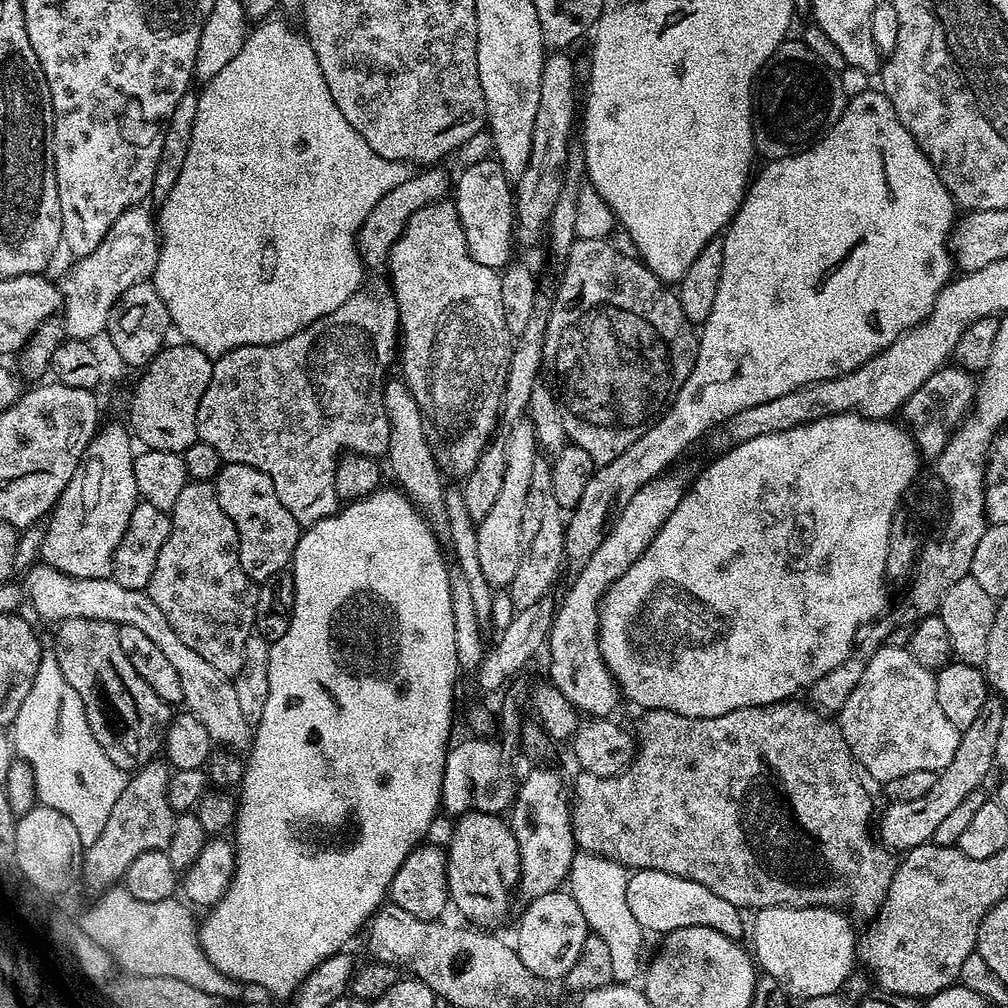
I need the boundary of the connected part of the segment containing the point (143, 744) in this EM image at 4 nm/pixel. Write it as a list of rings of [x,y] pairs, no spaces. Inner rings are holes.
[[[70,618],[63,621],[59,628],[60,637],[56,640],[54,655],[60,663],[62,674],[66,674],[66,682],[70,682],[74,690],[78,690],[86,710],[86,718],[90,722],[90,730],[94,738],[98,738],[102,750],[106,750],[108,757],[125,770],[139,770],[145,764],[153,763],[161,755],[164,734],[172,723],[174,708],[146,683],[138,670],[134,670],[130,658],[126,658],[126,650],[122,650],[119,627],[106,620]]]

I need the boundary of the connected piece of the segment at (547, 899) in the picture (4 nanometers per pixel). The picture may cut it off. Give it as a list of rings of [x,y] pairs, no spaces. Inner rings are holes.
[[[568,890],[542,894],[527,906],[529,907],[528,913],[525,914],[524,921],[521,922],[520,929],[516,932],[516,940],[514,939],[514,947],[518,958],[522,958],[526,970],[530,970],[543,980],[555,982],[559,976],[560,979],[567,977],[568,971],[576,965],[578,958],[584,953],[584,944],[588,941],[590,935],[589,926],[583,916],[581,906],[578,906],[578,902],[575,901]]]

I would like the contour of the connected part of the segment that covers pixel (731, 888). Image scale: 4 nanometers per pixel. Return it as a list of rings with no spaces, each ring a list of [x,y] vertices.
[[[789,698],[779,704],[764,704],[761,708],[743,708],[743,710],[734,710],[730,714],[722,714],[714,718],[706,718],[705,720],[693,720],[690,716],[683,716],[677,712],[670,710],[662,710],[661,708],[649,708],[643,713],[644,716],[640,720],[640,725],[634,728],[635,735],[638,737],[638,751],[632,765],[625,772],[619,772],[617,776],[599,776],[598,774],[590,774],[581,771],[580,777],[576,780],[576,796],[574,792],[574,803],[572,809],[572,829],[574,830],[574,838],[576,839],[577,849],[590,852],[594,855],[605,856],[607,859],[616,860],[623,864],[629,870],[652,869],[654,871],[668,871],[670,874],[681,876],[684,879],[692,879],[694,882],[701,883],[707,889],[714,891],[721,898],[726,898],[728,902],[732,902],[734,906],[741,910],[759,910],[766,907],[822,907],[839,909],[845,904],[849,913],[857,912],[862,919],[871,921],[873,917],[879,913],[880,905],[883,904],[885,897],[888,895],[888,887],[892,884],[892,876],[896,873],[898,860],[889,849],[879,843],[875,835],[868,833],[868,823],[873,823],[874,812],[872,816],[872,800],[868,797],[868,792],[864,789],[864,784],[860,781],[861,773],[858,771],[858,765],[852,759],[852,751],[846,742],[846,738],[842,734],[839,723],[835,719],[829,718],[825,713],[817,710],[815,707],[809,706],[807,703],[799,704],[799,699]]]

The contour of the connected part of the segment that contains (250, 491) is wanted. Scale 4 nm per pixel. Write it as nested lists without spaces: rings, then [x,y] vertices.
[[[225,463],[220,473],[216,475],[214,487],[218,500],[222,502],[222,508],[226,510],[226,514],[230,514],[238,530],[242,570],[246,570],[246,574],[257,582],[266,581],[271,576],[281,575],[292,563],[292,555],[300,541],[302,526],[296,521],[294,514],[290,514],[290,510],[282,506],[282,498],[278,498],[278,490],[274,490],[274,482],[267,474],[254,466]]]

